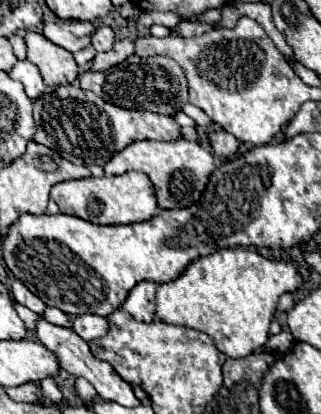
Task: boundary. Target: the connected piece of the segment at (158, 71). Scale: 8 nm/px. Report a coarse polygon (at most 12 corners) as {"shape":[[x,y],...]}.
{"shape":[[131,55],[81,89],[105,101],[177,115],[187,79],[169,57]]}

